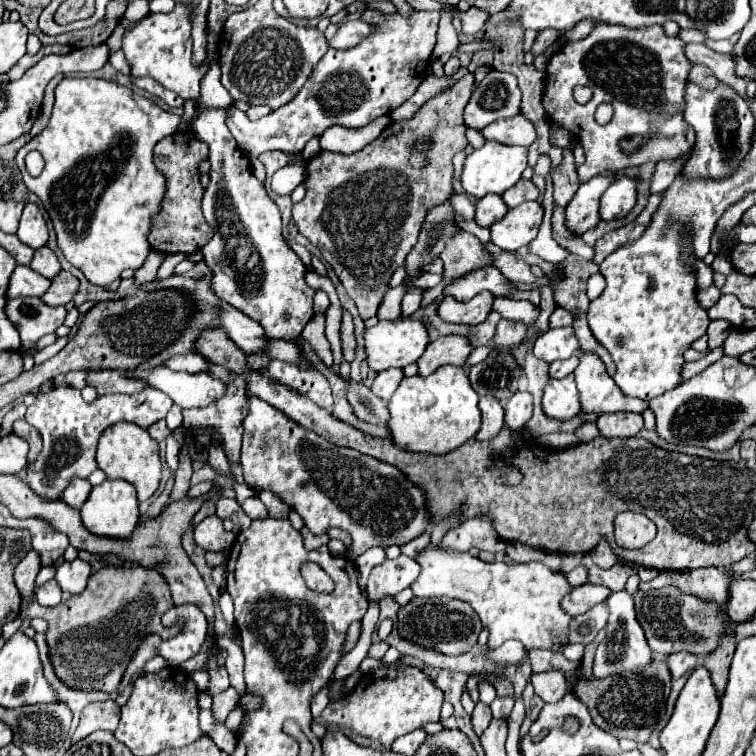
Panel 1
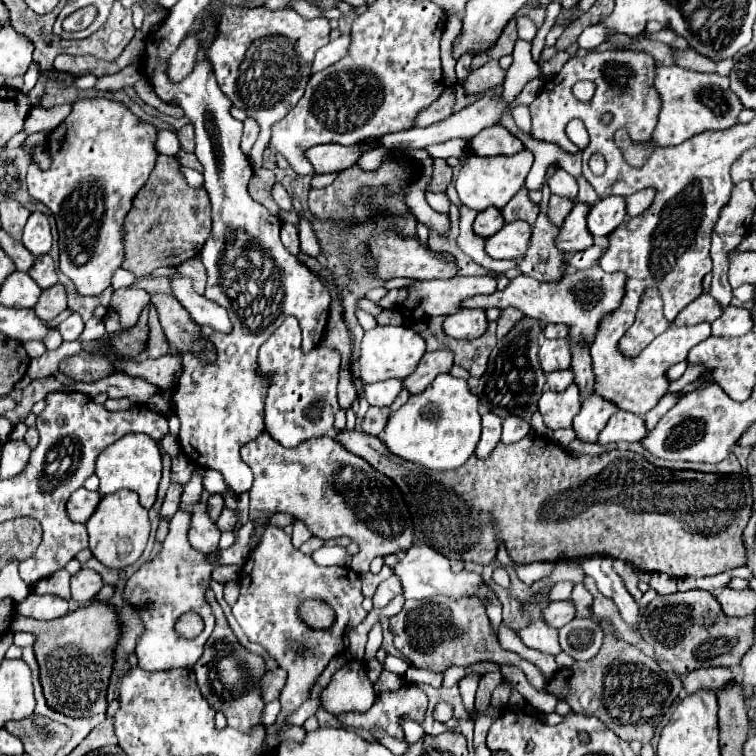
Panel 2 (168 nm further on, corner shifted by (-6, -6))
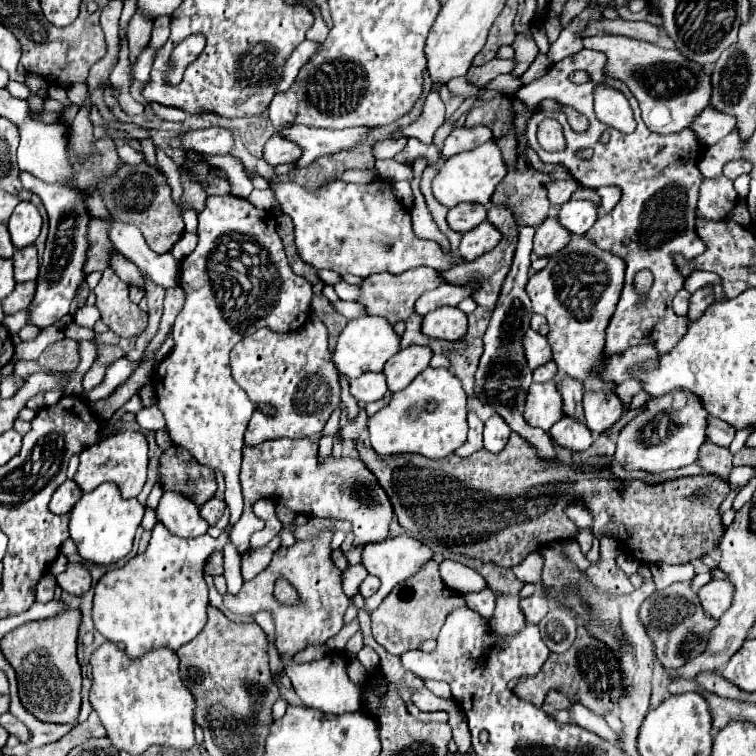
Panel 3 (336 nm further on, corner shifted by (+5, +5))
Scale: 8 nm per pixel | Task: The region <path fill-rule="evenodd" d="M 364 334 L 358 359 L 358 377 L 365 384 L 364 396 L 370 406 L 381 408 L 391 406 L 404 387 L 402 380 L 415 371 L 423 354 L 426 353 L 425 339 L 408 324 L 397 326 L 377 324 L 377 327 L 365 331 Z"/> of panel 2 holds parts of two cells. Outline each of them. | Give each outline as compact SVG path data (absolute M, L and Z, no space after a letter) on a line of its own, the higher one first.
M377 324L377 327L365 331L364 334L358 359L358 377L363 384L380 383L391 378L403 380L415 371L423 354L426 353L425 339L408 324L397 326Z
M397 378L380 381L380 383L365 384L364 396L370 406L388 407L392 405L403 387L403 381Z

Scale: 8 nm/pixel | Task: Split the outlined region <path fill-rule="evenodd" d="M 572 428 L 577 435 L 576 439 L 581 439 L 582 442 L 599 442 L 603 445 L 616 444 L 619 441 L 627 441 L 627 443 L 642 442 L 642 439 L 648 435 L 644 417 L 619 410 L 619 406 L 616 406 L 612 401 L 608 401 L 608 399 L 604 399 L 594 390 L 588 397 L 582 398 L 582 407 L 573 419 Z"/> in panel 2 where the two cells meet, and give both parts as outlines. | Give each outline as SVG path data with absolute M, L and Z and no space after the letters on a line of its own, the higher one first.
M592 390L588 397L582 398L581 410L573 419L572 428L577 435L576 439L581 439L582 442L598 442L599 432L618 411L619 406Z
M619 410L608 419L603 430L599 432L598 442L603 445L616 444L619 441L642 442L646 435L648 429L644 417Z

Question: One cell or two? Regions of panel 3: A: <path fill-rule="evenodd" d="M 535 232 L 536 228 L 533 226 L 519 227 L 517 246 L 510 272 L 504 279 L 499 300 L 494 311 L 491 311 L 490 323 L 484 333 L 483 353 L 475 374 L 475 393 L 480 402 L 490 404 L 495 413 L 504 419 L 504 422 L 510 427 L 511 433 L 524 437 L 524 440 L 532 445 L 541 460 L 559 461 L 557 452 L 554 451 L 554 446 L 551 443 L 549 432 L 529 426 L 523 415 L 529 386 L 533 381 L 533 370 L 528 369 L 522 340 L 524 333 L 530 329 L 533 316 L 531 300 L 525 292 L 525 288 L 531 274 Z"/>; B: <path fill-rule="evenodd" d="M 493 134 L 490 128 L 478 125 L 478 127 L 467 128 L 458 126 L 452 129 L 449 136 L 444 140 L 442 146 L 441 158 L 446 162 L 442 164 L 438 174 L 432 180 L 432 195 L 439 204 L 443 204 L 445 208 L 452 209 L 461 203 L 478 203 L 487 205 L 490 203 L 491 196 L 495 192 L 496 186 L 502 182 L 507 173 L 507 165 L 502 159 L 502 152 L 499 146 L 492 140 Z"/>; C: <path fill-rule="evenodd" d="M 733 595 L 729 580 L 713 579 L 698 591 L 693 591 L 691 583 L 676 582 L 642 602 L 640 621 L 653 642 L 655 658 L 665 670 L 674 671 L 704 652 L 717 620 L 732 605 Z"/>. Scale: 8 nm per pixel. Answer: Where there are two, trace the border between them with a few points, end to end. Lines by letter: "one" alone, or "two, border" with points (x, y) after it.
A: one
B: two, border (491, 140), (468, 151), (445, 159)
C: two, border (697, 591), (696, 594), (701, 607), (716, 621)

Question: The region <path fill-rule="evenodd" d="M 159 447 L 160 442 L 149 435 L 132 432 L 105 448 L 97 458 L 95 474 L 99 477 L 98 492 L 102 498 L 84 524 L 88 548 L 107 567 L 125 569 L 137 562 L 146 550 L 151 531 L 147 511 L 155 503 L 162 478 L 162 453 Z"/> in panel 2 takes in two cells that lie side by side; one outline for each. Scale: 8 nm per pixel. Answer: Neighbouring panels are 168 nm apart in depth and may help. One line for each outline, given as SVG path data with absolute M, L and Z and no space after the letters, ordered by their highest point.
M132 432L123 435L123 438L105 448L96 461L95 474L100 482L98 492L102 495L109 495L127 489L139 496L141 506L151 509L162 478L162 453L159 447L160 442L155 441L149 435Z
M122 489L109 495L102 495L97 509L84 524L88 534L88 548L103 565L112 569L125 569L137 562L146 550L151 531L148 509L140 505L139 496L133 491Z

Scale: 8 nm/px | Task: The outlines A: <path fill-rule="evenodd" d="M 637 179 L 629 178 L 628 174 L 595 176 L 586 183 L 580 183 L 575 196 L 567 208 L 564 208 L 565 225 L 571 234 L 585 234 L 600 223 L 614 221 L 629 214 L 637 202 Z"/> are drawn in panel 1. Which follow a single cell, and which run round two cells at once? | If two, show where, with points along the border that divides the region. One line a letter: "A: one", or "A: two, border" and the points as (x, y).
A: two, border (616, 176), (600, 194), (597, 205), (597, 216), (600, 220)

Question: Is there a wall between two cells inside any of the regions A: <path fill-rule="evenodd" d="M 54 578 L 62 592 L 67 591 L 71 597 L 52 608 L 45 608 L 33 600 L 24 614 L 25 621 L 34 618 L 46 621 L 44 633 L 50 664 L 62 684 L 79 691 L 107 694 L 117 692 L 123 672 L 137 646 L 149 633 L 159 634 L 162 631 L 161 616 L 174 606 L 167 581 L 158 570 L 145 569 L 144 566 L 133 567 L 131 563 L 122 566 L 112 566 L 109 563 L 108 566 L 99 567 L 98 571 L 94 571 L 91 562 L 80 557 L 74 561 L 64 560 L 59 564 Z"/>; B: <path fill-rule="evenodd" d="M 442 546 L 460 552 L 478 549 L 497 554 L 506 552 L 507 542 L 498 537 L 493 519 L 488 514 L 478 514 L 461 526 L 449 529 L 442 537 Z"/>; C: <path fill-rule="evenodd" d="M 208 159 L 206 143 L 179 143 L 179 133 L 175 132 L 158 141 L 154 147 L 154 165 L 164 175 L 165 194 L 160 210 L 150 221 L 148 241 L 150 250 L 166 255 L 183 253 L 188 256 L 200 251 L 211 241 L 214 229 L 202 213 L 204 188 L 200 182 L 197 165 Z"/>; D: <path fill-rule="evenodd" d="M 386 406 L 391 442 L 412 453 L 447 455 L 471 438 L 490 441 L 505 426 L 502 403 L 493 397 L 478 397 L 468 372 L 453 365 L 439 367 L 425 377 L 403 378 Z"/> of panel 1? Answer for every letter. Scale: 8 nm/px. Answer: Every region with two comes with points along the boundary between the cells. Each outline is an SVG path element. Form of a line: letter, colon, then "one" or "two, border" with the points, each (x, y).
A: two, border (94, 571), (88, 579), (86, 586), (80, 592), (71, 595)
B: one
C: one
D: two, border (480, 397), (477, 406), (481, 419), (479, 428), (474, 435), (475, 437)

